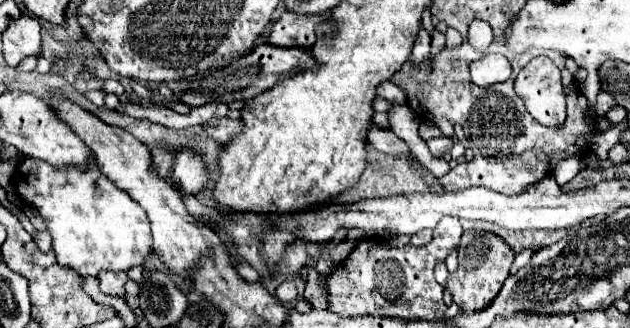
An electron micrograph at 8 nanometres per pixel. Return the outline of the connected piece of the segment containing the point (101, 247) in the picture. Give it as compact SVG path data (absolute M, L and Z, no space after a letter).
M25 159L17 173L25 183L17 185L21 201L35 207L43 217L53 239L53 253L63 267L77 271L81 277L95 277L101 269L129 271L139 265L145 267L155 257L147 213L99 171L95 159L85 169L51 167L43 161Z

